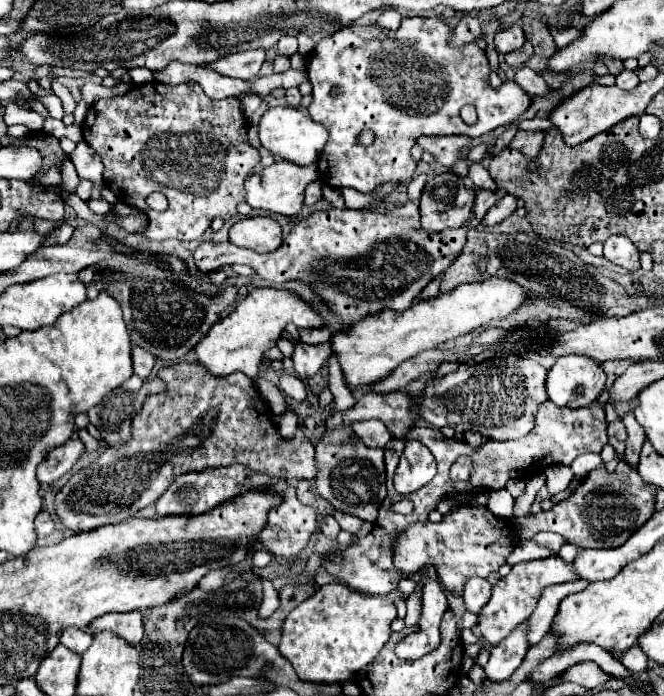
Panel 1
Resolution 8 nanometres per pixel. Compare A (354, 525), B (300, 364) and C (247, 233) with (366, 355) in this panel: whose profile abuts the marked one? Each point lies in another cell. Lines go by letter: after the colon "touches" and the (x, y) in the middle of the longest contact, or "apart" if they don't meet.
A: apart
B: touches (331, 347)
C: apart

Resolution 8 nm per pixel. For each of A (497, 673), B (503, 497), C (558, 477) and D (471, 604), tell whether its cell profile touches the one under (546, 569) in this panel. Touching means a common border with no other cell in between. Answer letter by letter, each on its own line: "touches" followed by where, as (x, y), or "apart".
A: touches (507, 636)
B: apart
C: apart
D: touches (488, 601)

